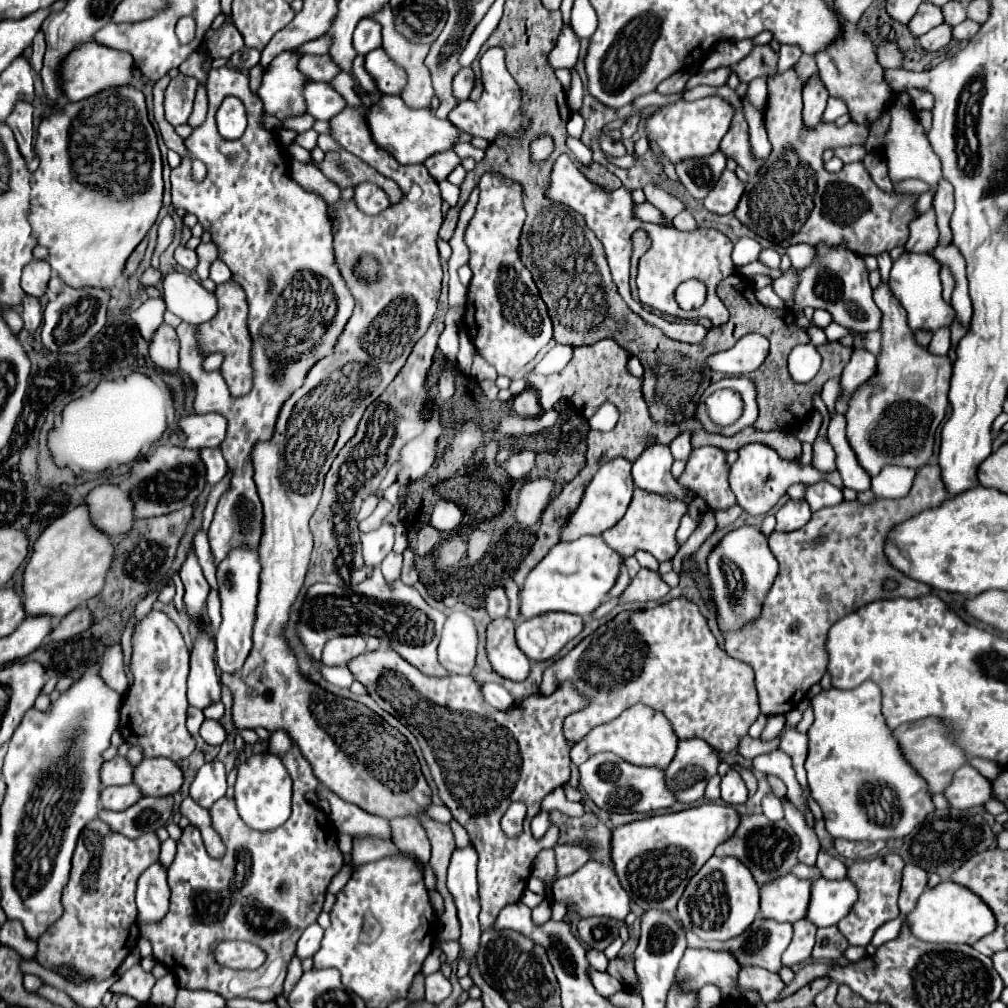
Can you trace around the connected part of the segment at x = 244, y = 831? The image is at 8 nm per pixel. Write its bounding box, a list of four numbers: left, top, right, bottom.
[140,745,344,1001]

